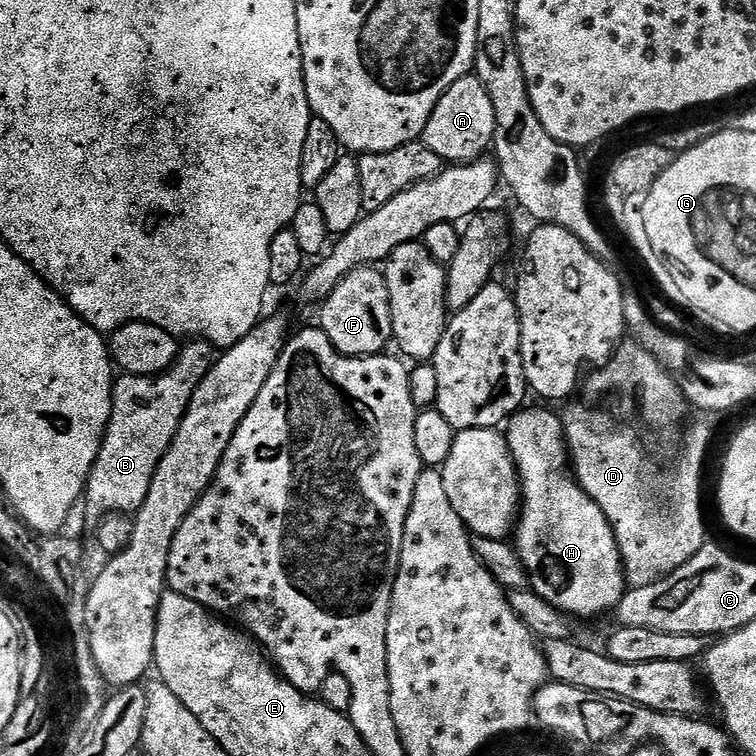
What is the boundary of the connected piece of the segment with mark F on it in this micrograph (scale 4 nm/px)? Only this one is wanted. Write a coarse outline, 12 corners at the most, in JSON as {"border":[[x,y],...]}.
{"border":[[355,268],[322,301],[318,327],[347,356],[392,340],[383,271]]}

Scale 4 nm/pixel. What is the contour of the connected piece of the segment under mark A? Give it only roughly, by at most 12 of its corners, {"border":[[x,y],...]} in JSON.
{"border":[[469,74],[442,94],[422,142],[441,162],[492,148],[494,102]]}

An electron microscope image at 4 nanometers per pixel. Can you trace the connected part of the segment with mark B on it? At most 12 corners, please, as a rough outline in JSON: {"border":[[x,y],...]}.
{"border":[[192,338],[156,376],[113,383],[82,497],[134,514],[213,363]]}

